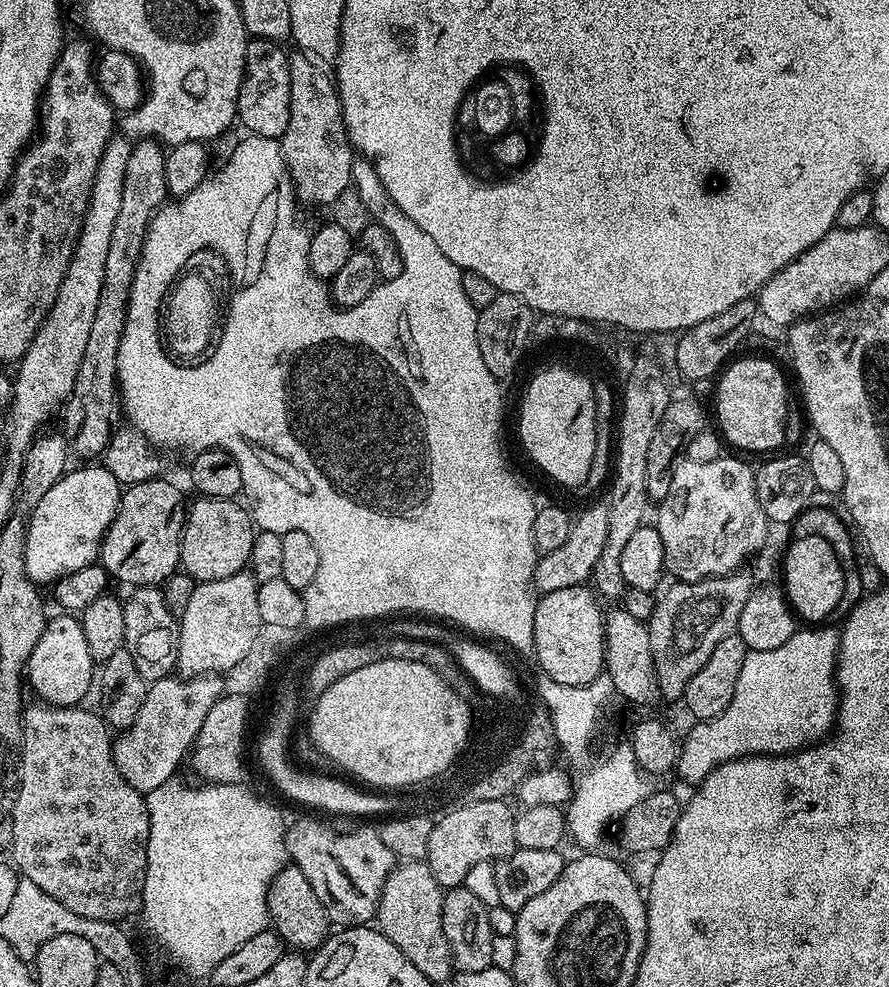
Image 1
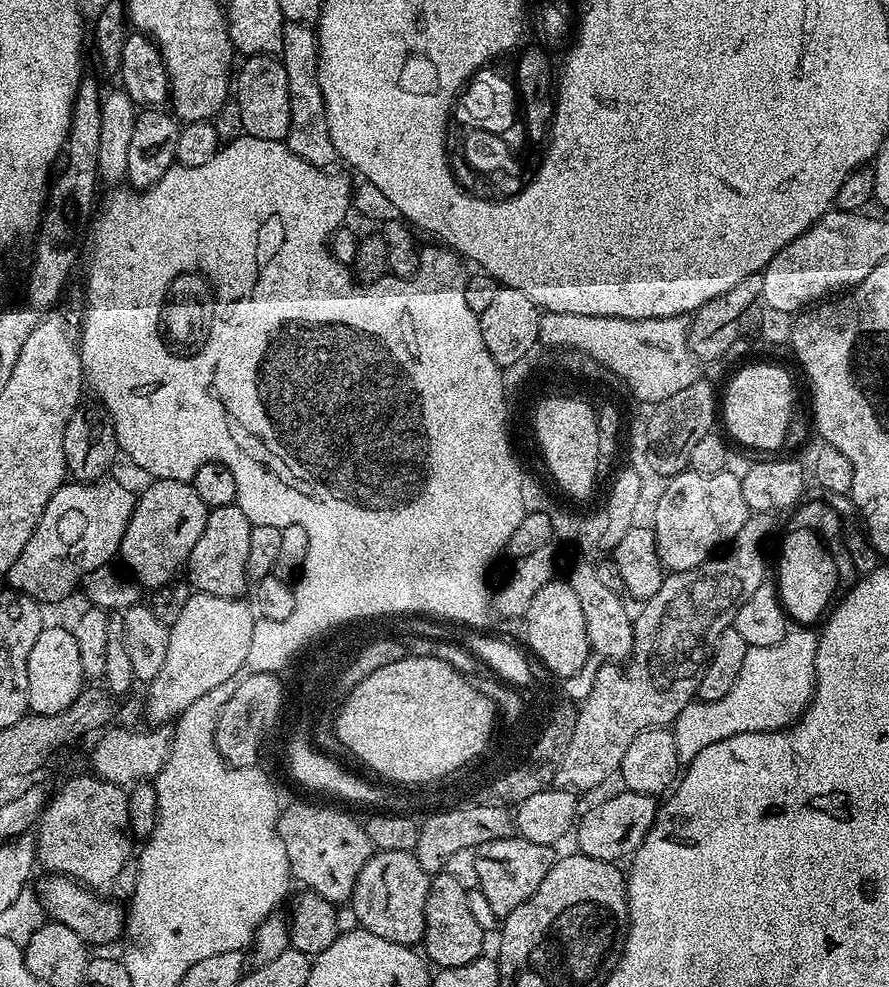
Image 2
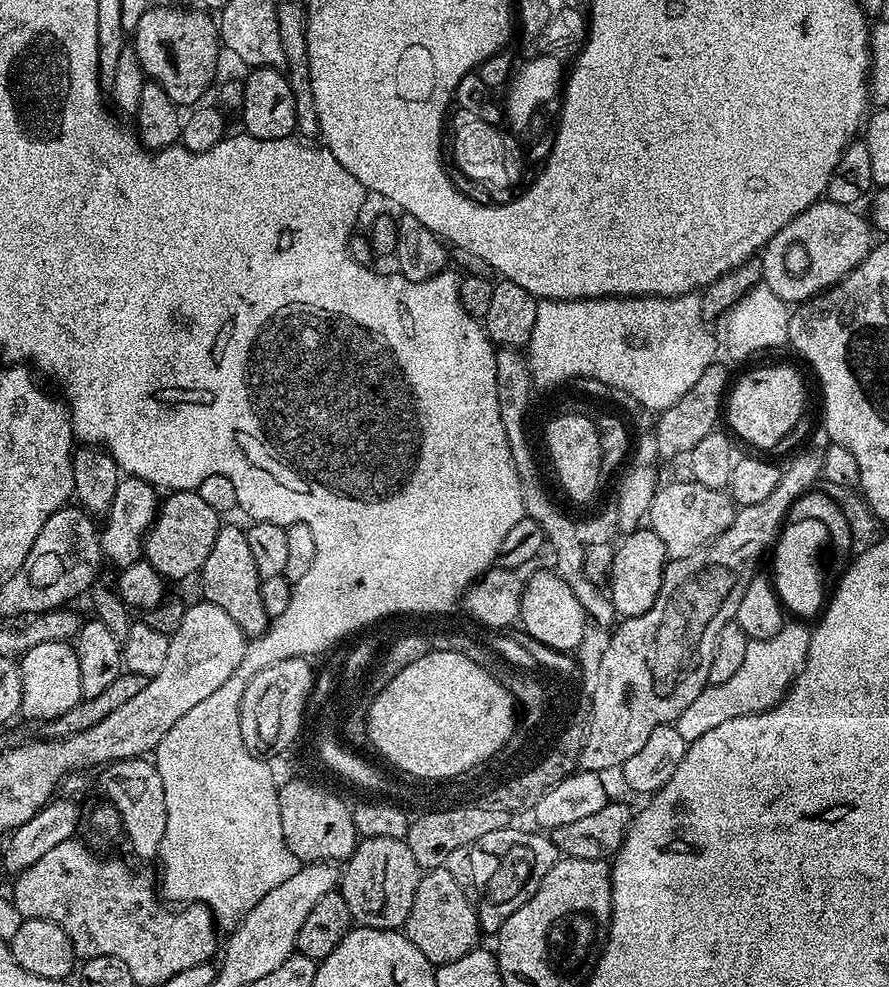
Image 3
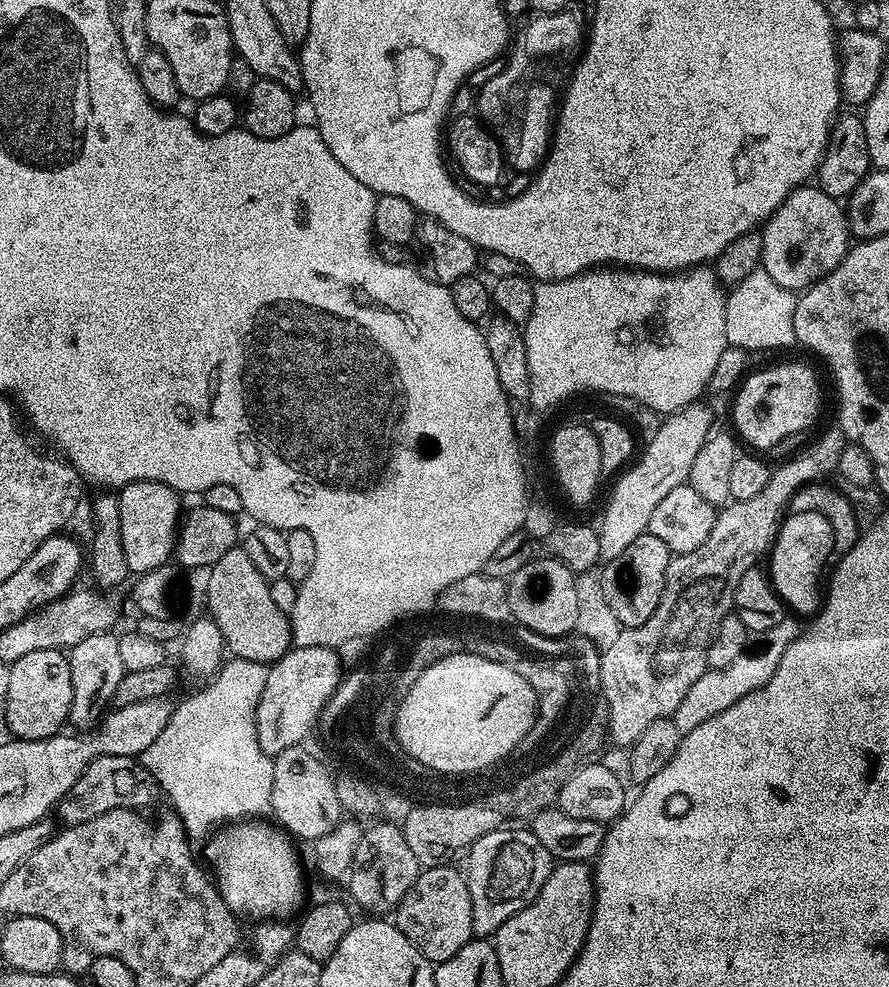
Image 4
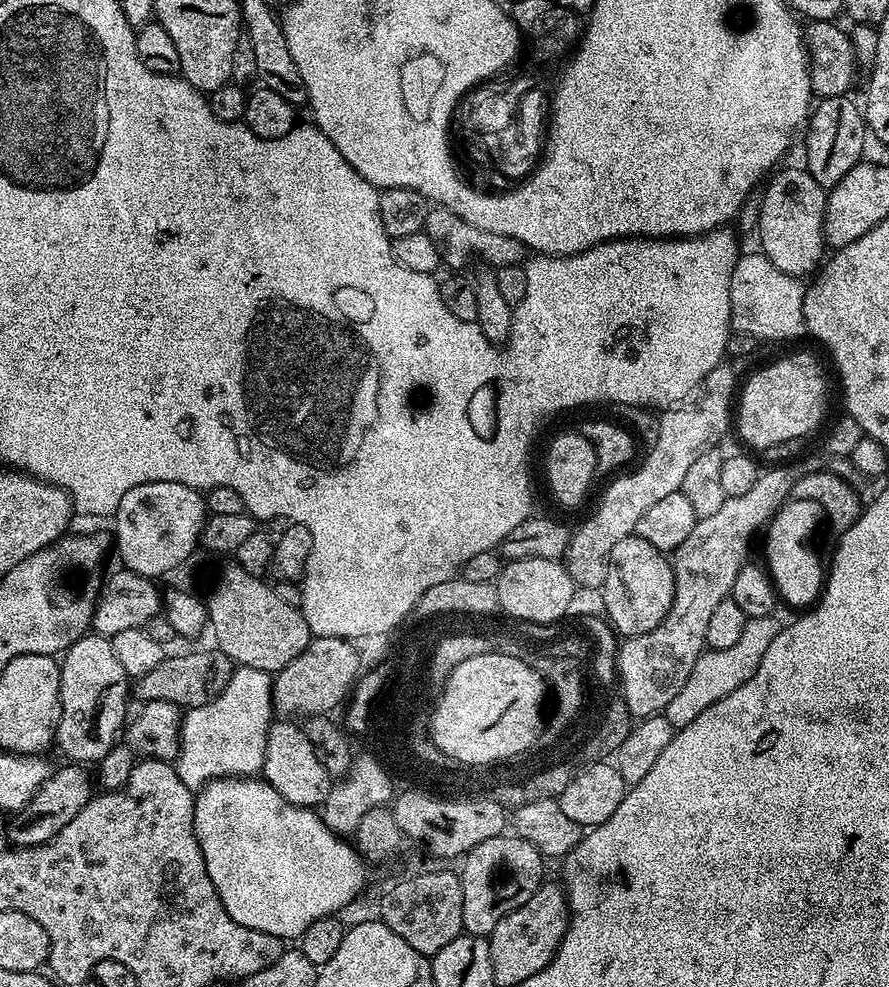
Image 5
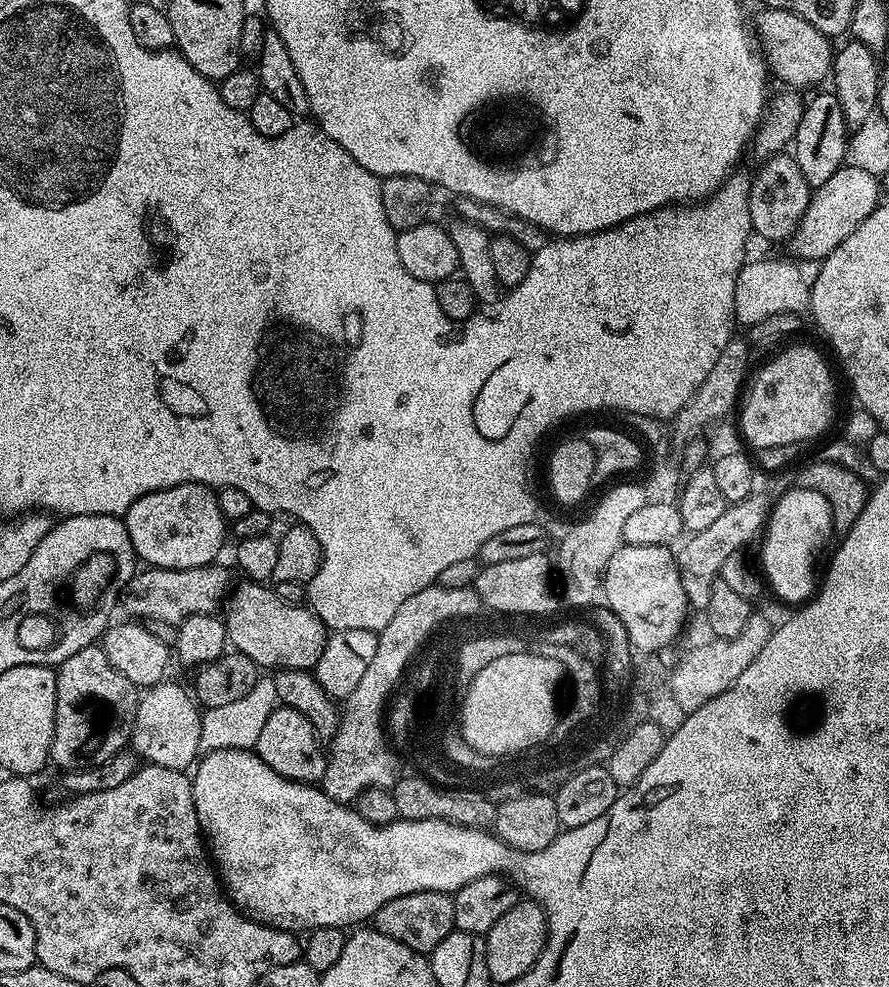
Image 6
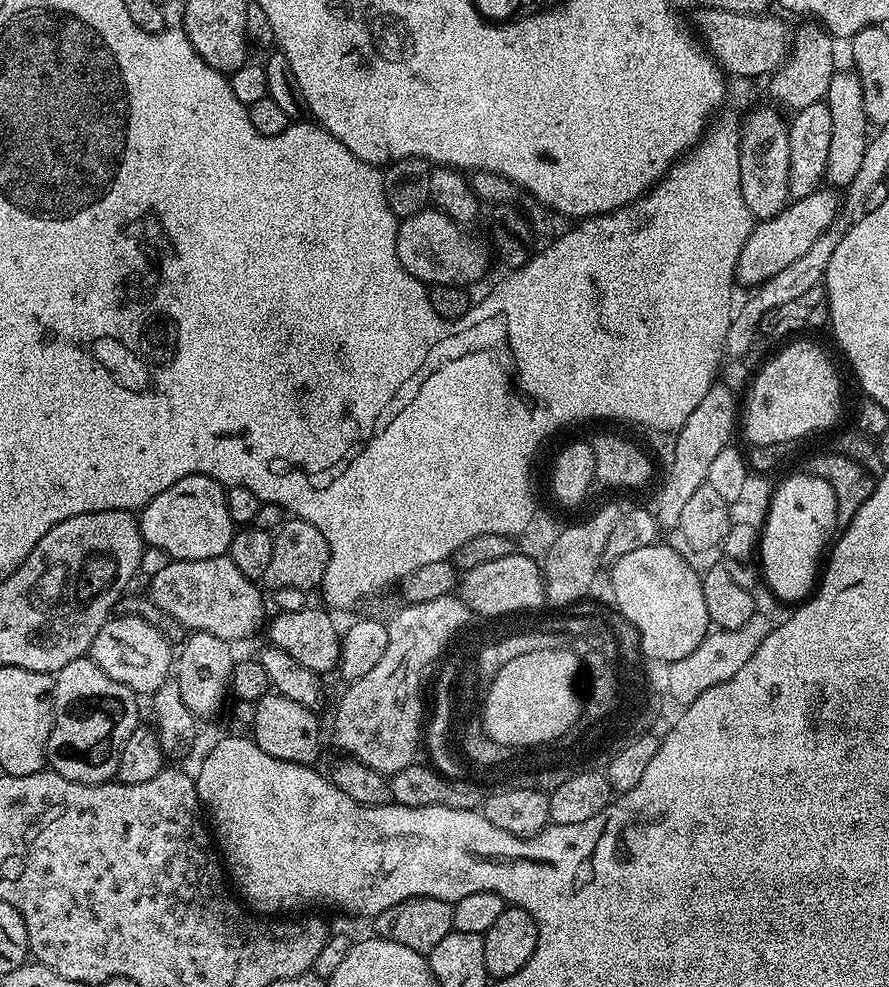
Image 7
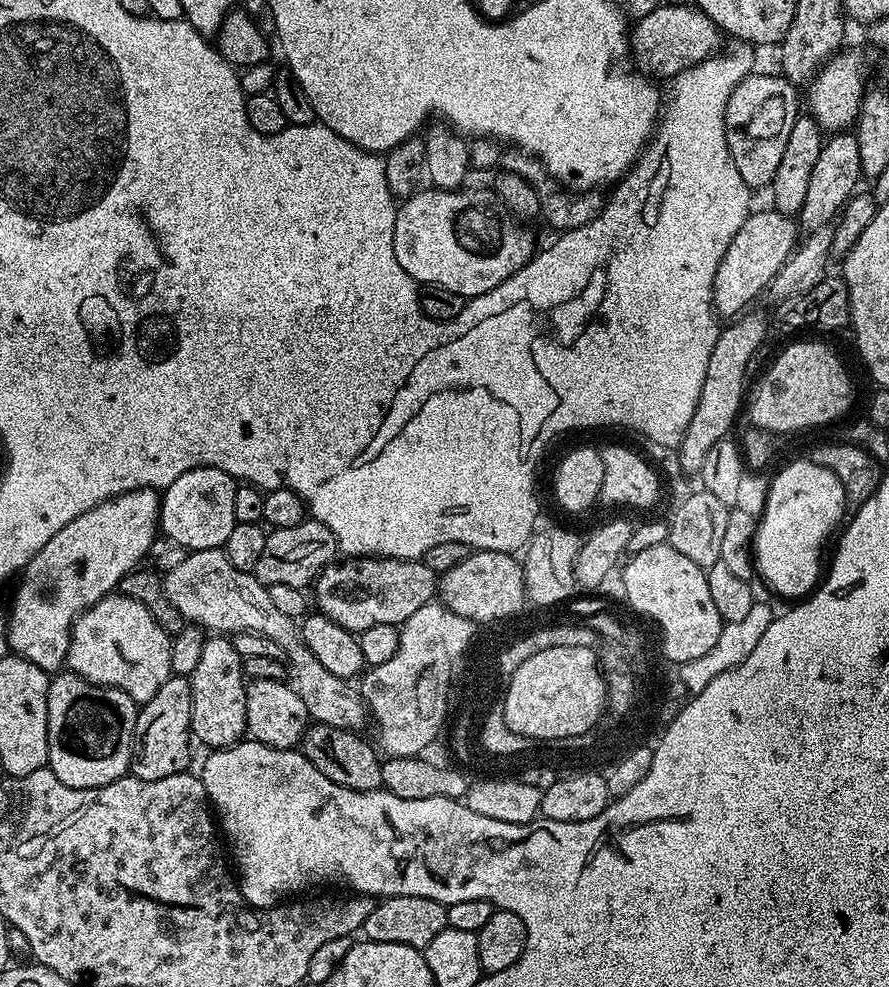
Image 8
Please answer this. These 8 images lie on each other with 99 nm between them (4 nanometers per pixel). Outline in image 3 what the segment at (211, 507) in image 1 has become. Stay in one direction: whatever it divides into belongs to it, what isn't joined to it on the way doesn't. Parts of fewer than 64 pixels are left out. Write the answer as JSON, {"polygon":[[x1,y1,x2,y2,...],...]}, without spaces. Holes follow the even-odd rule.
{"polygon":[[225,523,218,530,218,538,199,570,198,581,204,587,203,599,214,606,222,606,222,610,226,610,226,614,238,622,248,638,264,635,270,623,266,606,262,606,261,579,254,566,254,554,250,554,247,531,243,527,235,528,234,525]]}

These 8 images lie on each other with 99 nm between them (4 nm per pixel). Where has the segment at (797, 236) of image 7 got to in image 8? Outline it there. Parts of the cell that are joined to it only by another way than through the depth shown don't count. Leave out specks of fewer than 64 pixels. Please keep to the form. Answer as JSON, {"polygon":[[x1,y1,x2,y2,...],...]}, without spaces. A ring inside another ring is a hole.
{"polygon":[[753,211,746,222,742,222,742,230,734,234,734,242,730,242,730,250,726,250,718,266,718,274,712,287,712,304,721,317,739,317,747,309,744,308,747,304,752,304,759,298,760,292,762,296,774,274,782,270,784,263,797,248,797,221,781,212,767,211]]}

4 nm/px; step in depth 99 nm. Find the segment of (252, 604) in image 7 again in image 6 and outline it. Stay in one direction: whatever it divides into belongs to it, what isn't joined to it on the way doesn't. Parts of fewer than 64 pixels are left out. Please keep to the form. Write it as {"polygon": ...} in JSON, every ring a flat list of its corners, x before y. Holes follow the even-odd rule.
{"polygon":[[220,562,190,570,148,566,137,571,124,589,122,608,132,615,129,617,139,618,141,621,158,618,179,625,181,620,185,620,187,616,193,616,195,612,215,613,225,603,233,584,234,579,232,580,231,574,220,565]]}

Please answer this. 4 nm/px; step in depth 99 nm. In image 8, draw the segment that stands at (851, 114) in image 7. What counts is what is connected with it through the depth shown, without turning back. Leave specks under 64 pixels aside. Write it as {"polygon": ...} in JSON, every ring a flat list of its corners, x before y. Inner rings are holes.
{"polygon":[[848,130,829,135,810,174,806,202,802,202,802,210,798,214,799,227,808,234,829,227,843,213,845,204,852,199,859,180,862,180,862,158,858,158,855,135]]}

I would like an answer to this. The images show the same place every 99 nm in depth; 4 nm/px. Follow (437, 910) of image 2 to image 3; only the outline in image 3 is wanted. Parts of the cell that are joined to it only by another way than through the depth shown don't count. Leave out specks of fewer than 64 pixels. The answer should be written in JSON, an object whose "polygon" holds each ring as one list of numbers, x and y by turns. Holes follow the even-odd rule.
{"polygon":[[448,866,429,868,421,875,414,894,414,906,410,906,402,931,434,966,462,958,462,954,477,947,479,940,476,939,482,936,477,905,468,901,463,886]]}

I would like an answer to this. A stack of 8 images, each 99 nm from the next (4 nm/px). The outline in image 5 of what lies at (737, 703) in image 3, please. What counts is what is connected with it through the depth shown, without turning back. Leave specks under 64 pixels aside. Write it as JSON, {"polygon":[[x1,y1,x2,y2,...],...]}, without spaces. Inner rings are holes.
{"polygon":[[775,615,770,616,749,616,746,622,746,630,742,630,742,638,734,642,726,650,714,650,708,648,701,652,698,662,694,662,694,670,690,670,690,678,686,678,686,686,674,694,674,699,664,707,663,716,671,722,673,729,685,728,702,710,706,710,711,704,716,704,726,694,734,694,738,686,742,686,758,670,762,662,762,654,770,647,770,642,778,638,782,627,781,621,776,621]]}

